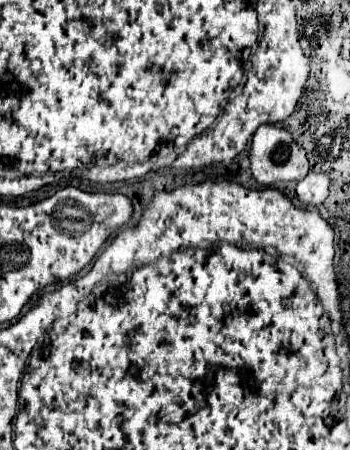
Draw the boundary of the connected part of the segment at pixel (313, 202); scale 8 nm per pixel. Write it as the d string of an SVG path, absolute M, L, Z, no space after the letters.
M308 173L298 185L296 195L300 205L304 207L318 207L328 197L328 185L330 179L324 173Z

